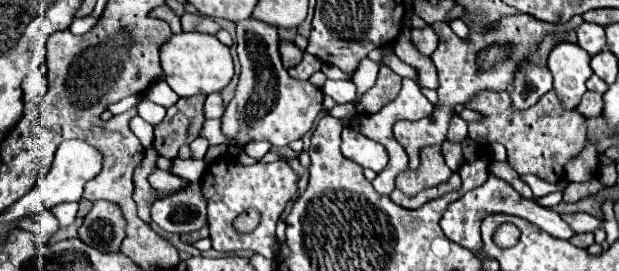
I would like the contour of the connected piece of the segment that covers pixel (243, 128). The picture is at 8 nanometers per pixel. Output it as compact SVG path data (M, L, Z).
M245 19L237 23L237 55L241 61L241 77L235 91L233 101L227 105L225 115L221 117L223 133L229 139L235 139L241 145L247 145L249 141L269 141L273 147L289 145L295 139L301 139L311 127L315 117L323 109L323 91L309 81L295 81L289 77L287 69L279 61L279 39L277 29L273 25L267 25L257 19Z

